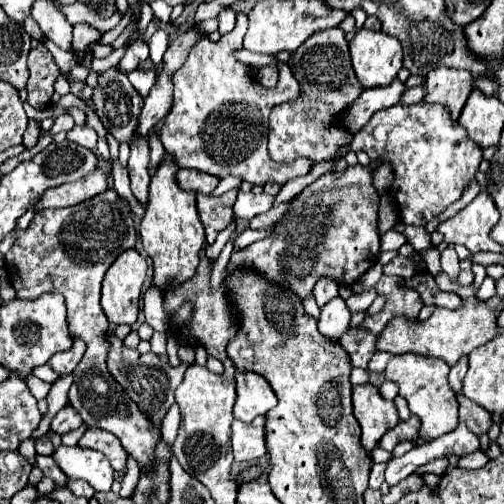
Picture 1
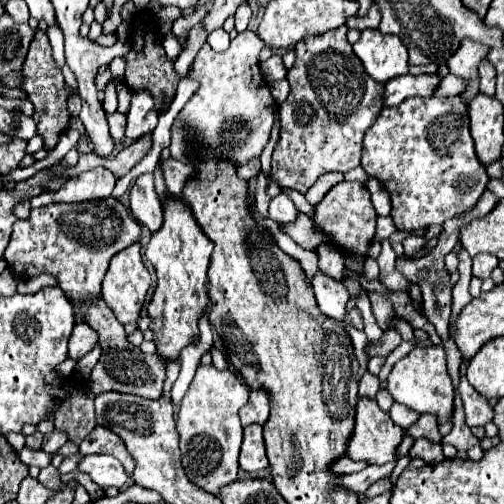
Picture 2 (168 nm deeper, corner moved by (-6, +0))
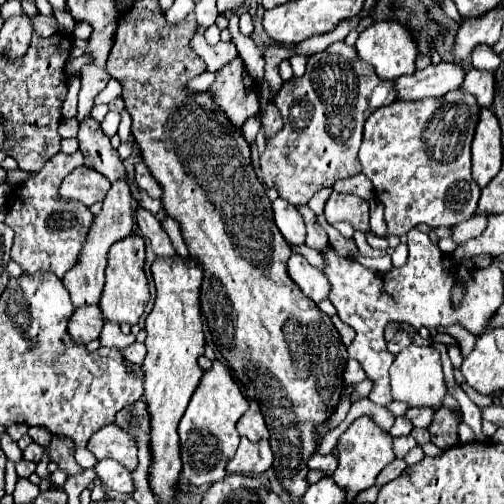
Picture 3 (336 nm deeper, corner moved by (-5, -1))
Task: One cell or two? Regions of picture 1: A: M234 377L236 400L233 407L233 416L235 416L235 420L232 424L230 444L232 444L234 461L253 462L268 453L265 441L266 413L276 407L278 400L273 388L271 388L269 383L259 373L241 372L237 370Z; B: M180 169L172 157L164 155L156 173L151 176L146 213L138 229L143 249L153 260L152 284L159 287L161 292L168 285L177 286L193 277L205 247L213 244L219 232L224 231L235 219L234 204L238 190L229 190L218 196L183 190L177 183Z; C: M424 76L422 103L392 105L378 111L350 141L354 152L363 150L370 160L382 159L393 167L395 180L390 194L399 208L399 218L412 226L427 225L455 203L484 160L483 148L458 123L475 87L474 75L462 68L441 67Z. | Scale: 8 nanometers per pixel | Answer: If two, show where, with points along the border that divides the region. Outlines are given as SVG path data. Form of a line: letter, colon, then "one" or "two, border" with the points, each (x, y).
A: two, border (265, 415), (256, 416), (250, 421), (235, 420)
B: two, border (198, 193), (196, 195), (196, 209), (204, 230), (205, 243), (207, 245)
C: two, border (422, 103), (438, 103), (443, 105), (449, 115), (457, 121)

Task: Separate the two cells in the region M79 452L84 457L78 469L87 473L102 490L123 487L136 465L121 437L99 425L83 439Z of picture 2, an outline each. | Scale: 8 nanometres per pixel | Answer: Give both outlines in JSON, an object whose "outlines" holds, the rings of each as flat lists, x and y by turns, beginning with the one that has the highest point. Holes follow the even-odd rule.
{"outlines":[[[96,425,93,431,83,439,79,452,83,456,108,454,116,457,125,468,128,476,133,474,136,465,135,458,129,454,129,450,127,450,121,437,112,433,111,429,99,425]],[[108,454,84,456,78,469,83,471,83,474,87,473,87,476,102,490,108,487,121,488,128,478,121,462]]]}

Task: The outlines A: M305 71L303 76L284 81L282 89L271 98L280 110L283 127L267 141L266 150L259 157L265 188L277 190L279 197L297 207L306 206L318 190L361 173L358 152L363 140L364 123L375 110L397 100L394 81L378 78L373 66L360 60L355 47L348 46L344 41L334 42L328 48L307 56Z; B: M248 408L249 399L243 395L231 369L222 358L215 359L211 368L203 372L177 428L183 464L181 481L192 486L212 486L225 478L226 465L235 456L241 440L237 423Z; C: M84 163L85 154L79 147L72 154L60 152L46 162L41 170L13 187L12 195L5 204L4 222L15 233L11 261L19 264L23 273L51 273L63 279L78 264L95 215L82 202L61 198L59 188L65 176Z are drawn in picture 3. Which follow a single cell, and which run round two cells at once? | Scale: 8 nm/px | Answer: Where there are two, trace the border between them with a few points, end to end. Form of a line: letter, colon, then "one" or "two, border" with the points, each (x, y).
A: one
B: one
C: one

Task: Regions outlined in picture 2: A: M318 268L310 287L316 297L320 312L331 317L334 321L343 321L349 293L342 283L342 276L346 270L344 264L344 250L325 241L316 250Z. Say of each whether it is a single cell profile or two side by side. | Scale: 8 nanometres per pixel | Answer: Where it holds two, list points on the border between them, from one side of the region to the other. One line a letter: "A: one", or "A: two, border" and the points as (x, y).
A: two, border (319, 270), (323, 270), (341, 281)

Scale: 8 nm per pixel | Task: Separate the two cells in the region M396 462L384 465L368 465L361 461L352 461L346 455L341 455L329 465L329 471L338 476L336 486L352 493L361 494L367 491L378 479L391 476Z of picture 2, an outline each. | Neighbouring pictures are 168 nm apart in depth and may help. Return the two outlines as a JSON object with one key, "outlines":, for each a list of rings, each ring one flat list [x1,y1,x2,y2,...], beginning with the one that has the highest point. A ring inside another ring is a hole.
{"outlines":[[[346,454,335,459,335,461,329,465,329,471,334,475,341,476,350,473,357,473,358,471,365,469,365,467,366,464,364,462,352,461,352,459,349,459]],[[389,462,381,466,368,465,365,469,357,473,338,476,336,486,351,490,352,493,365,494,365,491,367,491,375,481,385,476,391,476,394,472,395,464,396,462]]]}

